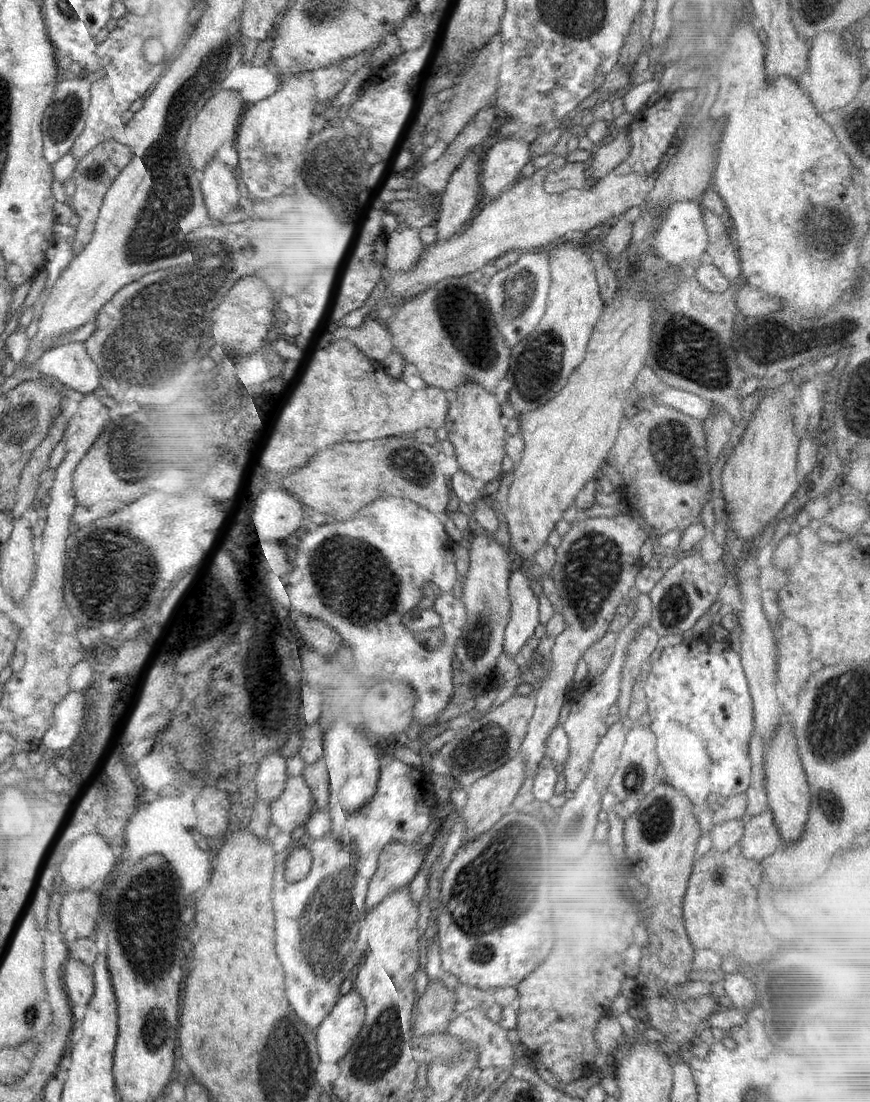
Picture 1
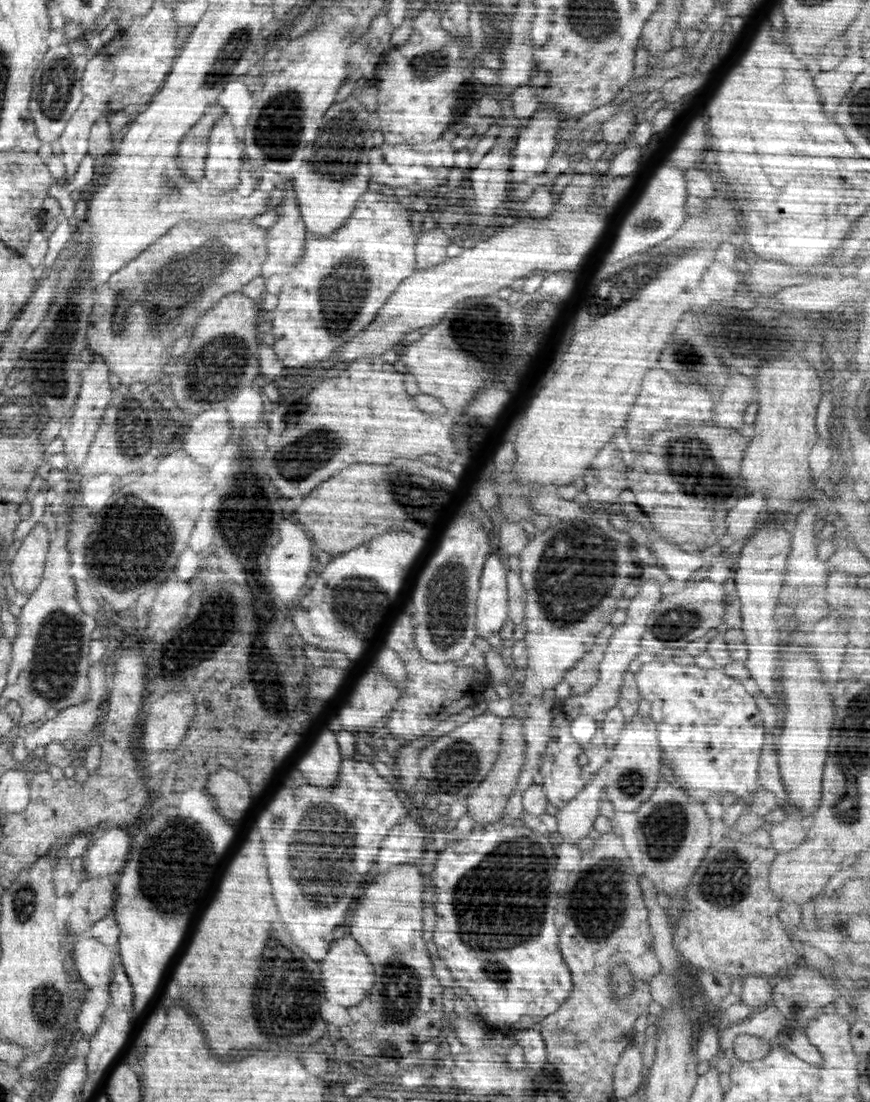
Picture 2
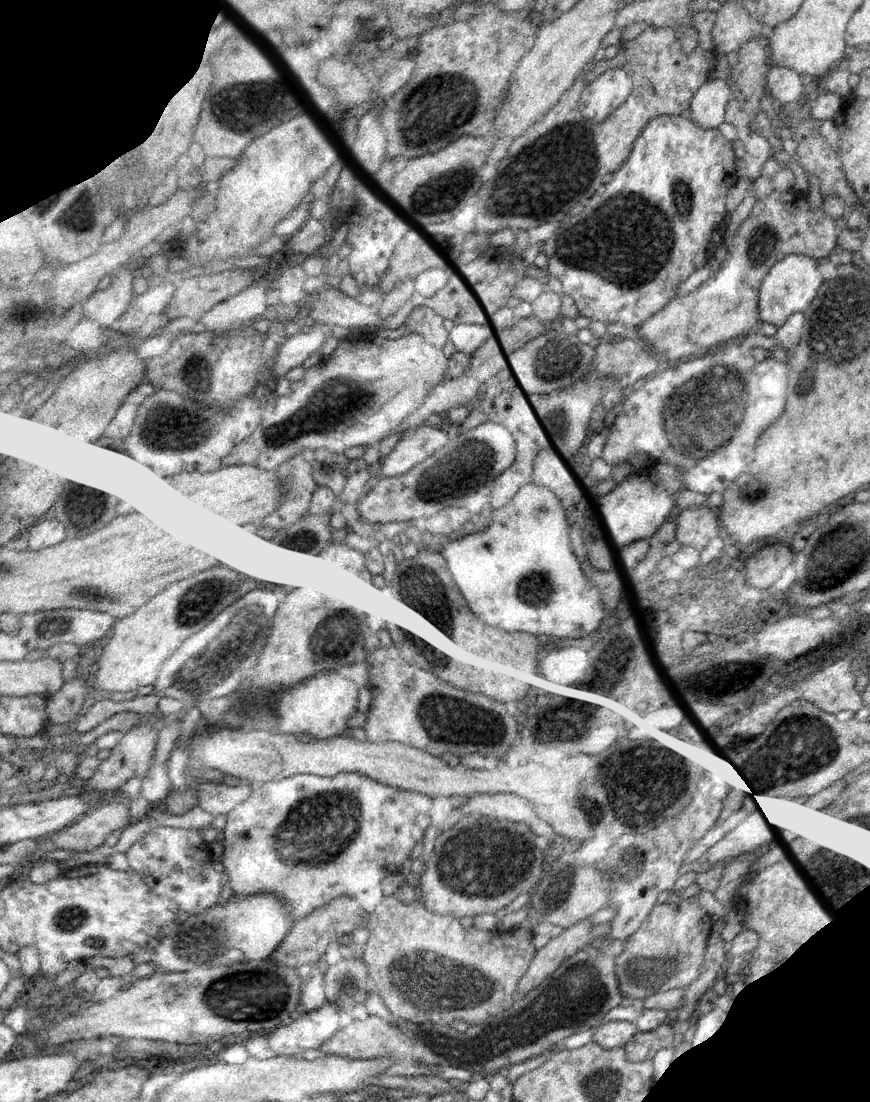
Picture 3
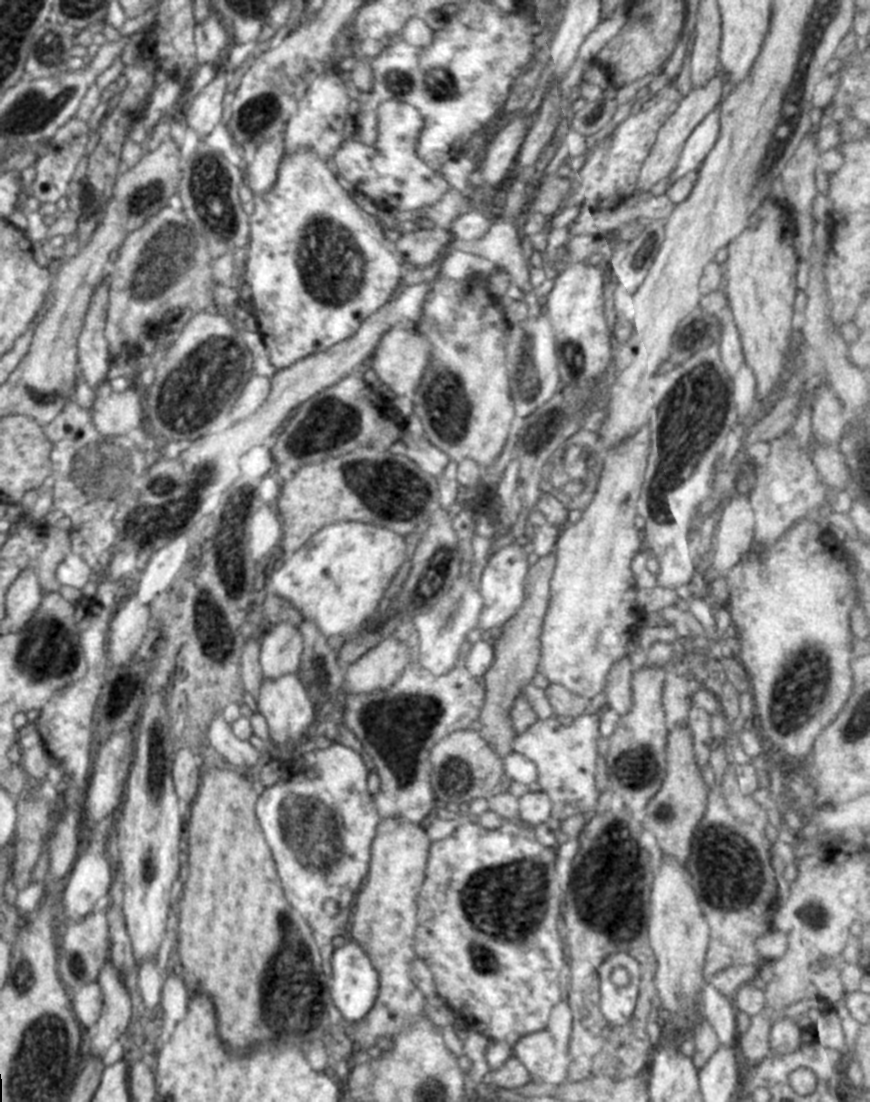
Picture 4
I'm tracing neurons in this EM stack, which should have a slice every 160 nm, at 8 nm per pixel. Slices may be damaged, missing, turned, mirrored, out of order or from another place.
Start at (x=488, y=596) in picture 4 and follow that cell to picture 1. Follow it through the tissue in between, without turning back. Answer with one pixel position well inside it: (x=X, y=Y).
(x=524, y=602)

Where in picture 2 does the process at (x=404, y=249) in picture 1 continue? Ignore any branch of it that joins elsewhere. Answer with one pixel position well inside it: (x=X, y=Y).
(x=430, y=246)

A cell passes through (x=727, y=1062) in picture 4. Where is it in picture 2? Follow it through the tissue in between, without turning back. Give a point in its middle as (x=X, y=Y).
(x=706, y=1100)

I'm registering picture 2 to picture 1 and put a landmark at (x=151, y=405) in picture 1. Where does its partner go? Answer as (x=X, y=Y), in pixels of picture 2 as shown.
(x=150, y=391)

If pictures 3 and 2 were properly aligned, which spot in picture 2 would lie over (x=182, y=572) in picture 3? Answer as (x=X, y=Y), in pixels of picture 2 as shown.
(x=574, y=343)

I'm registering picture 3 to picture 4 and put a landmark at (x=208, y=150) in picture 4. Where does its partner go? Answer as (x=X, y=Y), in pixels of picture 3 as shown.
(x=320, y=1019)

